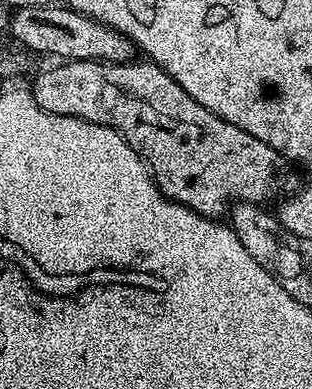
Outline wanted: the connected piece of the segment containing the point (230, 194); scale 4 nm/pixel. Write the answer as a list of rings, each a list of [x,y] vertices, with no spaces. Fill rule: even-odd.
[[[133,59],[122,65],[109,61],[56,63],[53,69],[37,75],[36,82],[30,85],[30,92],[42,111],[63,117],[77,117],[83,121],[105,125],[120,133],[129,147],[144,160],[156,179],[160,193],[174,203],[190,207],[203,217],[220,219],[223,218],[223,213],[225,216],[229,212],[233,203],[275,202],[293,192],[293,166],[287,157],[274,151],[274,147],[262,143],[262,139],[254,139],[254,135],[242,131],[242,127],[226,123],[221,117],[202,107],[202,103],[190,99],[190,95],[186,95],[186,91],[178,87],[169,73],[147,59]]]

